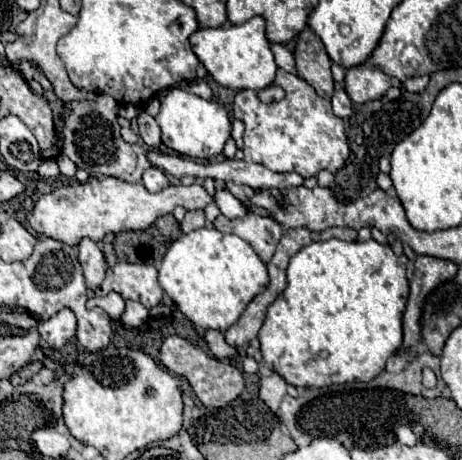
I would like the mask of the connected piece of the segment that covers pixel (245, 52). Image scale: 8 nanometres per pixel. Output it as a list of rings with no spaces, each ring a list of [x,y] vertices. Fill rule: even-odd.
[[[252,17],[242,25],[222,25],[222,27],[200,27],[190,35],[192,49],[208,73],[224,87],[234,91],[254,89],[260,91],[272,83],[276,75],[276,63],[266,39],[266,23],[262,17]]]

